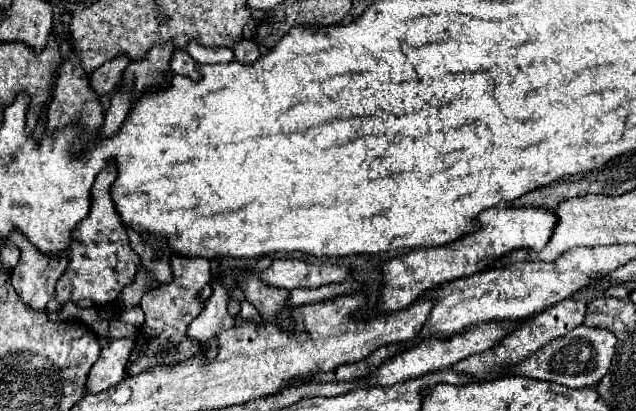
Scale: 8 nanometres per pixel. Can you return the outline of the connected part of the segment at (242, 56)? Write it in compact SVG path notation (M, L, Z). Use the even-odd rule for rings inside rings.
M240 40L238 44L234 44L234 58L236 62L242 64L252 64L256 62L260 56L260 50L256 44L252 44L252 40Z

